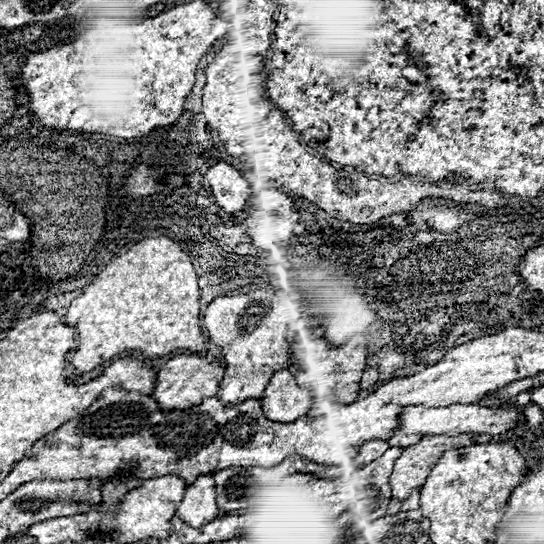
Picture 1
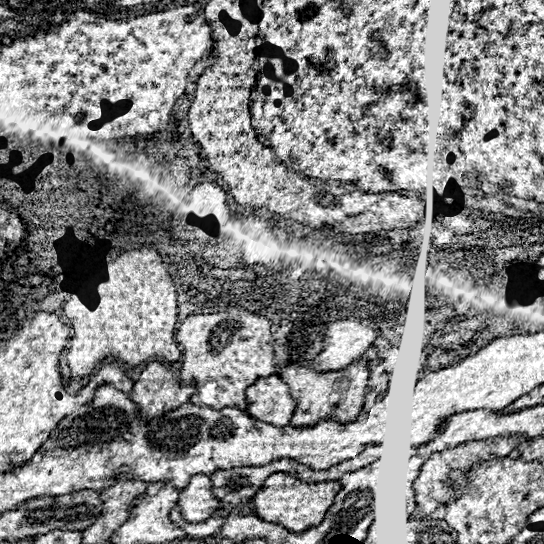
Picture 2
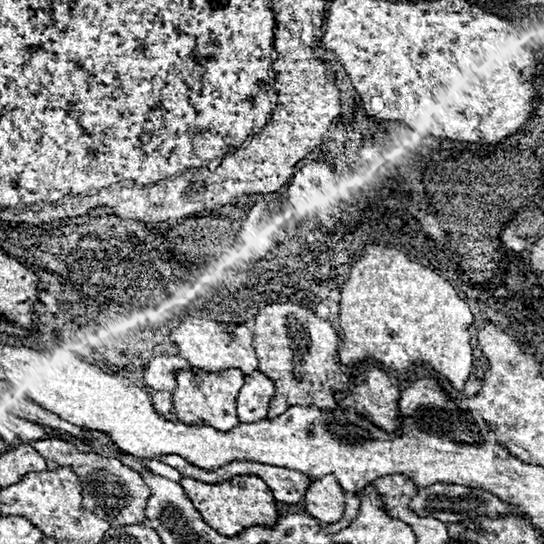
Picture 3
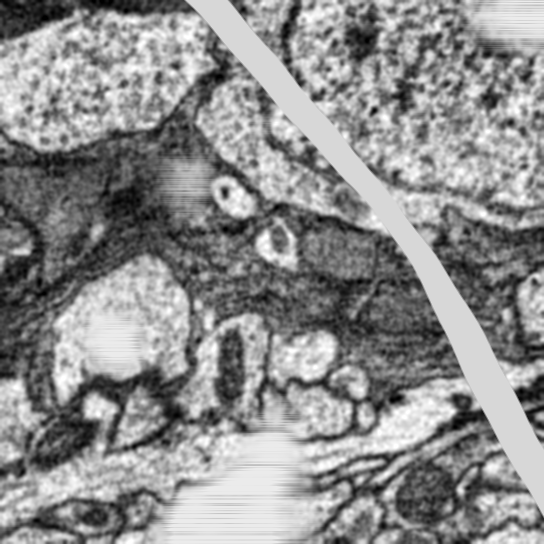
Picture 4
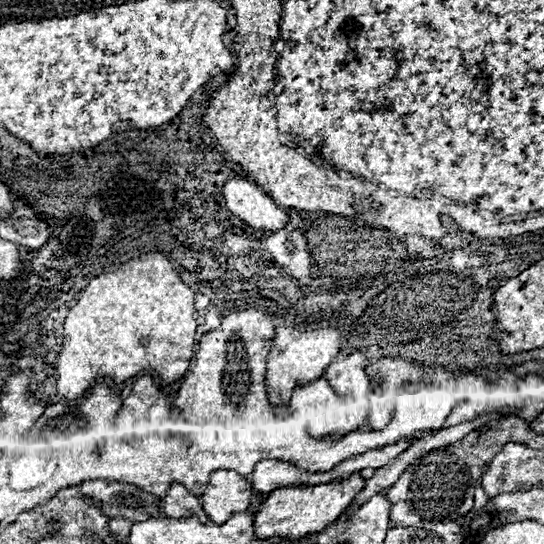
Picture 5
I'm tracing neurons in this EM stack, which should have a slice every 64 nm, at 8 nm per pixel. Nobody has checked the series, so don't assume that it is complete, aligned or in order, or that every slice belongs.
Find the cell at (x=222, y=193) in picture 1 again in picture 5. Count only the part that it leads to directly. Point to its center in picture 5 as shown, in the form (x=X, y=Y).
(x=244, y=198)

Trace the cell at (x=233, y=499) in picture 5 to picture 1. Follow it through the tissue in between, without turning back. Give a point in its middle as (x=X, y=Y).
(x=200, y=506)

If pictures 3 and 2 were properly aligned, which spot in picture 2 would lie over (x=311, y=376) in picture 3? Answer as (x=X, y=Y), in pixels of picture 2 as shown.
(x=208, y=380)

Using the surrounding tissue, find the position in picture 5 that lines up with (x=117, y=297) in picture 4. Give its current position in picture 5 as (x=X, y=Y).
(x=122, y=290)

